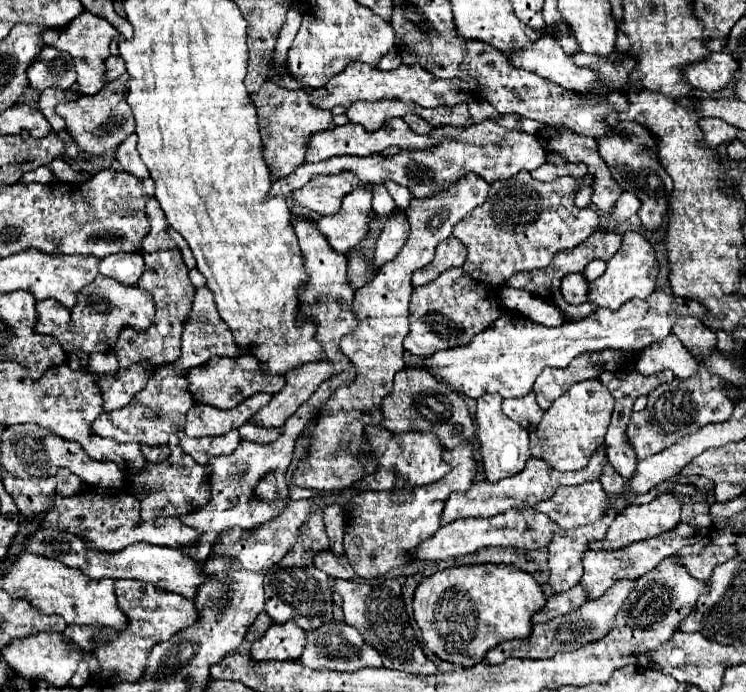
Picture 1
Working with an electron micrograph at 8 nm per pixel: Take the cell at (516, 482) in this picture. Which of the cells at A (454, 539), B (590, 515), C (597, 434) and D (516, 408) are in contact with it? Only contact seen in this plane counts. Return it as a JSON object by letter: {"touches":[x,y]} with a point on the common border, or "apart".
{"A":{"touches":[486,517]},"B":{"touches":[563,486]},"C":{"touches":[561,470]},"D":"apart"}

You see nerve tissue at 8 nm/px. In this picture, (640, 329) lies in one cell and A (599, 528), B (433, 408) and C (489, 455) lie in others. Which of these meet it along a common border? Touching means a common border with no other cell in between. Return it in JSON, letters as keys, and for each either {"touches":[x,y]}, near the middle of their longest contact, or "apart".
{"A":"apart","B":{"touches":[443,381]},"C":{"touches":[491,393]}}

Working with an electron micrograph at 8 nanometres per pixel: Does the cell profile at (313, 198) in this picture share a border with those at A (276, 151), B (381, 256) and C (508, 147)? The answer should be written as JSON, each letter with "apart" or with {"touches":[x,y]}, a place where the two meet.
{"A":"apart","B":"apart","C":{"touches":[329,174]}}

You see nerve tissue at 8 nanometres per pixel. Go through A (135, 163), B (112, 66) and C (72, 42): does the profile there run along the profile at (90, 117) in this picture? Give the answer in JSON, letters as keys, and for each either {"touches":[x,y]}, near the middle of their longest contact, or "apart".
{"A":{"touches":[122,141]},"B":{"touches":[117,76]},"C":{"touches":[96,93]}}

